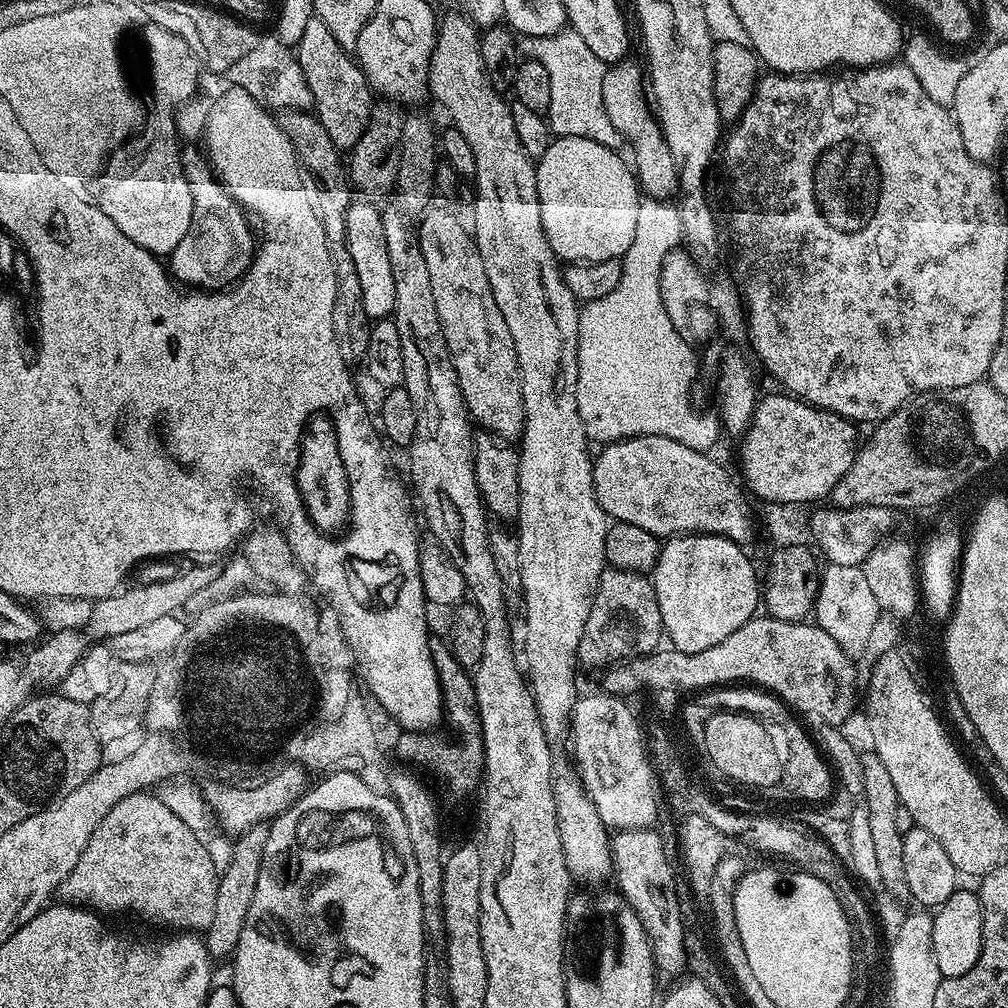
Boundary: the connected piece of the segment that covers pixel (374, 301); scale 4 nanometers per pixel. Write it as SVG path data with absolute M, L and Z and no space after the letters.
M356 198L346 210L346 246L350 250L350 262L358 274L362 286L362 310L366 310L369 321L375 322L392 316L394 310L394 273L386 251L386 233L382 231L381 209L375 208L368 198Z

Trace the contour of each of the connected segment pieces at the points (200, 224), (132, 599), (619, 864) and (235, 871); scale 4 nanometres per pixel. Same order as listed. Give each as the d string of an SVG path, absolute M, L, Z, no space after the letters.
M185 147L180 154L186 182L190 182L190 194L194 197L194 214L186 238L182 238L182 242L178 242L176 249L170 253L170 272L189 289L224 290L247 272L256 254L258 236L248 225L249 213L241 208L235 195L227 192L216 179L205 153L196 148Z
M208 562L205 568L188 568L169 580L156 580L153 584L140 584L137 588L125 587L123 590L95 601L92 604L92 621L87 626L89 633L93 632L96 638L108 640L118 634L126 634L130 630L142 630L154 618L162 618L179 613L183 604L188 604L199 592L207 593L212 583L220 576L221 565Z
M655 827L622 828L611 837L612 876L624 901L638 914L650 938L656 975L661 981L676 982L685 975L687 950L684 949L686 921L680 913L680 896L676 893L676 872L668 861L664 840Z
M255 824L239 833L232 844L232 853L228 856L228 865L223 865L219 873L218 899L214 902L214 918L203 933L202 939L209 956L231 957L238 946L242 926L246 926L246 914L250 914L250 905L254 903L254 890L258 886L258 874L262 874L262 854L266 854L266 841L270 838L268 824Z

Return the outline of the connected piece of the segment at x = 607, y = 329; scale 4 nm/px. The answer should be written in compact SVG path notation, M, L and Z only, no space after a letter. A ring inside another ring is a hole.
M644 196L638 206L638 230L634 230L634 242L622 257L618 286L614 286L614 290L610 290L604 298L589 300L581 307L576 339L576 401L589 441L596 443L597 440L597 445L629 440L635 436L661 436L674 438L674 442L682 442L682 446L690 446L690 450L711 453L716 439L721 439L719 419L712 414L703 416L692 405L692 383L696 380L696 352L692 348L695 347L678 334L674 322L670 322L670 314L666 314L666 306L662 306L662 262L681 240L679 207L668 200Z

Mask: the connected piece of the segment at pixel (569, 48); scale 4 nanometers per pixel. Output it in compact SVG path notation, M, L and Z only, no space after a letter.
M565 30L552 36L525 36L519 41L518 48L525 57L542 62L546 74L550 74L550 106L546 119L553 137L590 138L590 142L598 142L607 148L621 147L622 138L614 130L614 122L606 118L606 106L602 102L602 78L606 66L594 58L577 32Z

